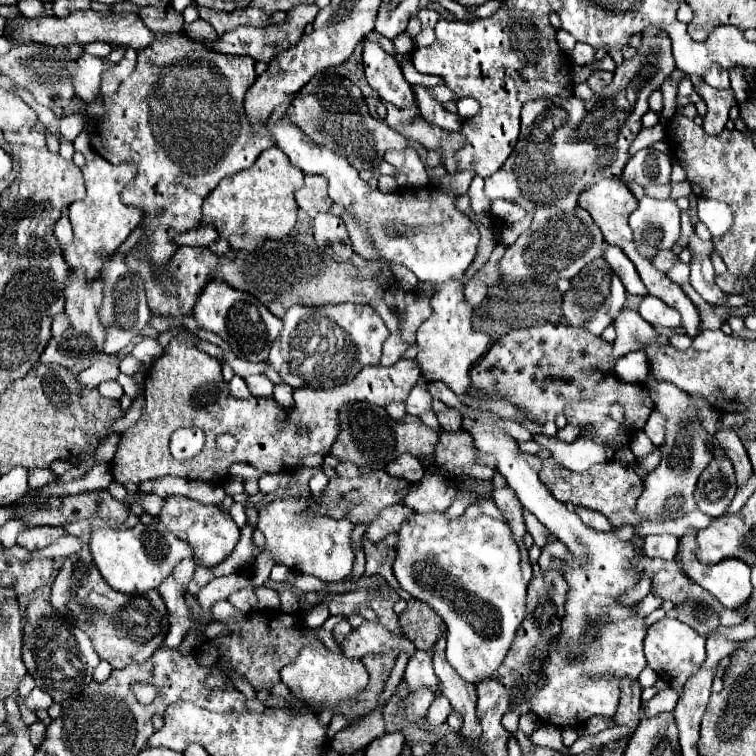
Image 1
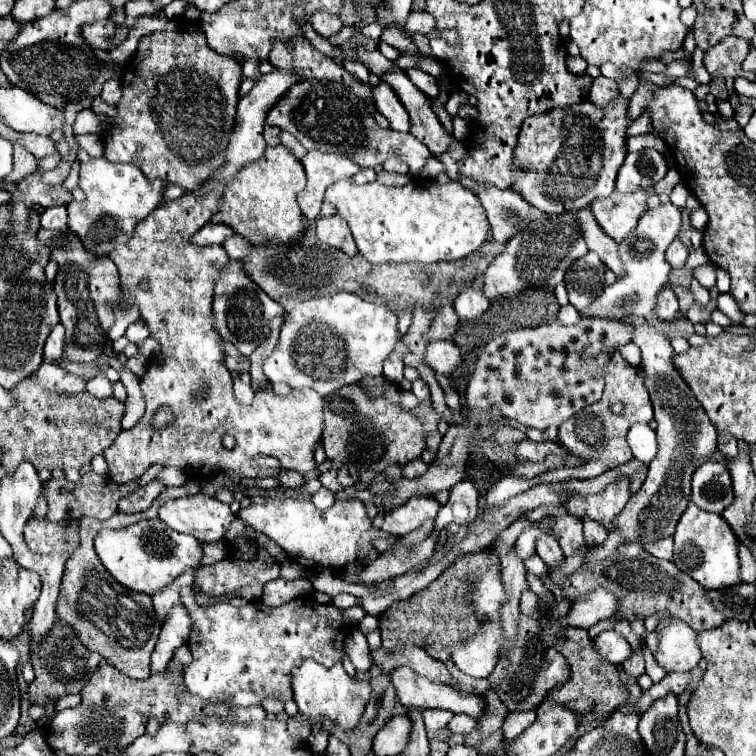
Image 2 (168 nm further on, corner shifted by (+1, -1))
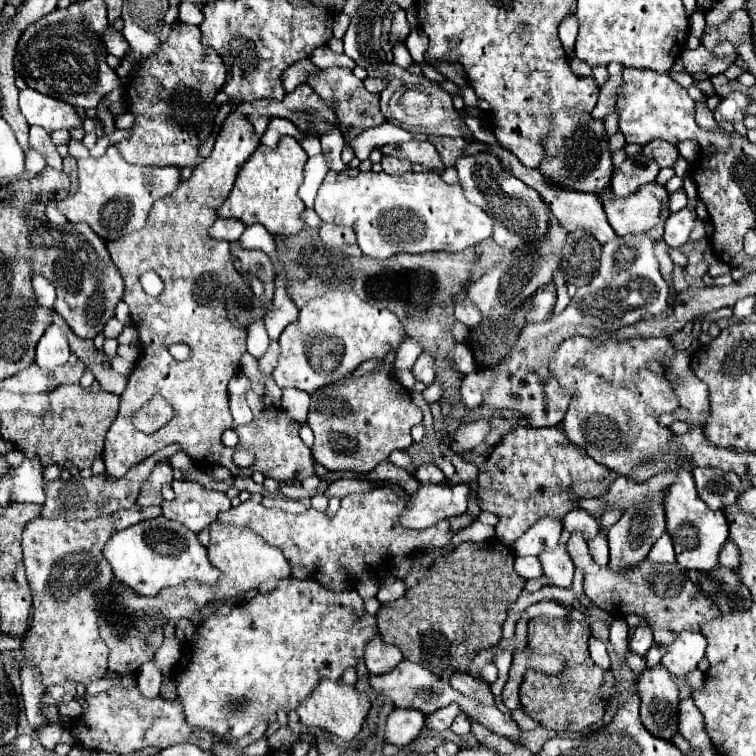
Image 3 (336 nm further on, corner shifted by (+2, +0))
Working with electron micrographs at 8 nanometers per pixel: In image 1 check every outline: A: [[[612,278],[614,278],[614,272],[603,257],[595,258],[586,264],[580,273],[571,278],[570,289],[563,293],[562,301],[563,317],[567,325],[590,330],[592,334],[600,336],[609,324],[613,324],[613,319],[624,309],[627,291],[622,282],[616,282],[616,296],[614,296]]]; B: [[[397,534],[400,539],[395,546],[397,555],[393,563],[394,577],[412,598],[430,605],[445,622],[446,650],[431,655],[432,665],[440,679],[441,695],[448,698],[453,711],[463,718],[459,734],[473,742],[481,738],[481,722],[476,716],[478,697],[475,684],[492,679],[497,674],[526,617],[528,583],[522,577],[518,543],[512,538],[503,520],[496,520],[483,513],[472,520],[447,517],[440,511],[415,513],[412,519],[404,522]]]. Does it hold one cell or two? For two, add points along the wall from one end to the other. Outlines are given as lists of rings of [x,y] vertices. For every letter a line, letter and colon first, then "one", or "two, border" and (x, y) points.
A: one
B: two, border (445, 652), (445, 660), (453, 669), (463, 679), (474, 684)

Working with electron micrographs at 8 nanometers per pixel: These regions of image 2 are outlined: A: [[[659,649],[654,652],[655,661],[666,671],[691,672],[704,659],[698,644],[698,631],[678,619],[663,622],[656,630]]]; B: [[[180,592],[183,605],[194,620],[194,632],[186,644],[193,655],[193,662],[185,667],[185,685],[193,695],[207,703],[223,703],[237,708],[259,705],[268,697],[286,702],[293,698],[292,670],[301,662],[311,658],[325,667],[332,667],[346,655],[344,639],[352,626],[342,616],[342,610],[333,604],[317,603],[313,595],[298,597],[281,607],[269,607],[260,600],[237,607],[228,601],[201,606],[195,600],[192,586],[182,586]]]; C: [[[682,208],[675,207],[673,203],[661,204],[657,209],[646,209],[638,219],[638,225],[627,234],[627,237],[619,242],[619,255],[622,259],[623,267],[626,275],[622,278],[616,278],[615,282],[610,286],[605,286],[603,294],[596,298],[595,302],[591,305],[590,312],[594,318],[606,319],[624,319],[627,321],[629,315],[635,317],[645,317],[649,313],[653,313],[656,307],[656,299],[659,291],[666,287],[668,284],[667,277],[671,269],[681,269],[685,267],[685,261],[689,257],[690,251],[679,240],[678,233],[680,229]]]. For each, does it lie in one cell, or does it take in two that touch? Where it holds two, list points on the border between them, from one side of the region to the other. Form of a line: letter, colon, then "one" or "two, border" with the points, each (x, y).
A: one
B: one
C: two, border (676, 238), (670, 243), (664, 253), (664, 259), (671, 268)

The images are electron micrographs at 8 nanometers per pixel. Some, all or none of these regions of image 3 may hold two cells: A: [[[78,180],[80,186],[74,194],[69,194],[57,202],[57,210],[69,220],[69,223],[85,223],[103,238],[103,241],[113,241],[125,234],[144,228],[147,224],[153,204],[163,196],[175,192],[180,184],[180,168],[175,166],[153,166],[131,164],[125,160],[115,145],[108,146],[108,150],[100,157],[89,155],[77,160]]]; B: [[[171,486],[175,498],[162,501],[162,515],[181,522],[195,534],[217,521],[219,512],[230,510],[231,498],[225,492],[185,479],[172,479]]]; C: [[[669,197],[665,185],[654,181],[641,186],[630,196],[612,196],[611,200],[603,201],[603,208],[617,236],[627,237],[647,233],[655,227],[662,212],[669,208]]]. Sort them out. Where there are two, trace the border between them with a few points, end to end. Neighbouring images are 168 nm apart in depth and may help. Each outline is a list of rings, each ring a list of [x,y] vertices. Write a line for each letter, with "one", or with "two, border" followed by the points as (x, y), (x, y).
A: one
B: one
C: one

